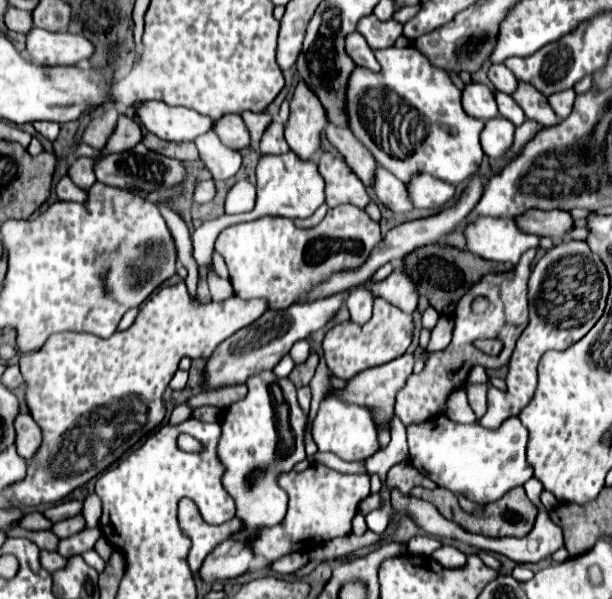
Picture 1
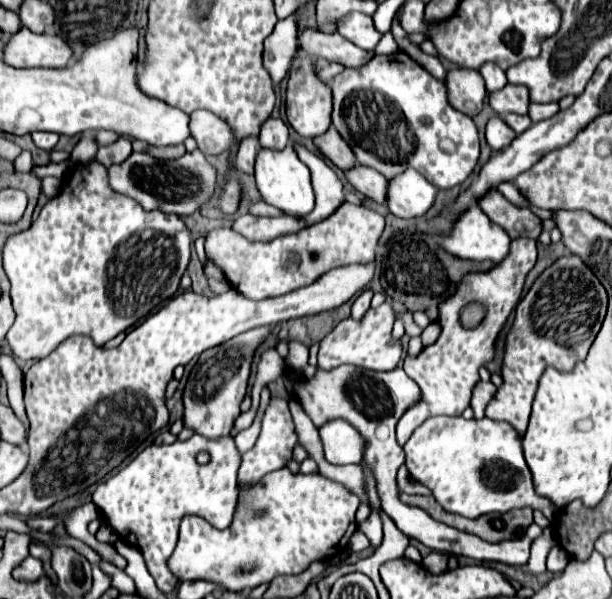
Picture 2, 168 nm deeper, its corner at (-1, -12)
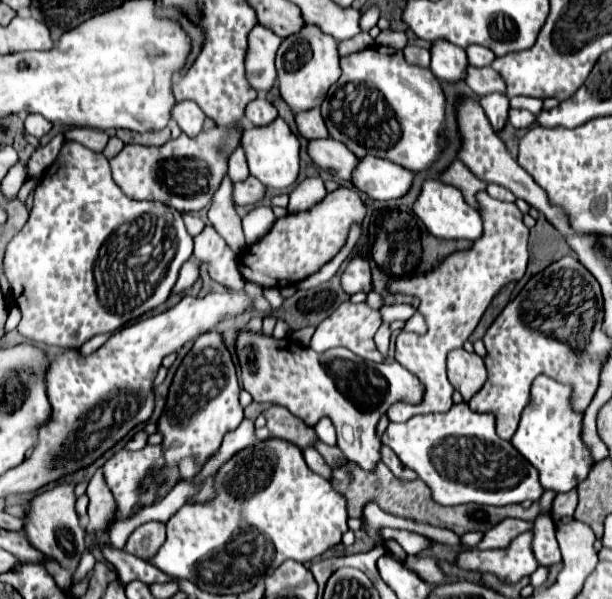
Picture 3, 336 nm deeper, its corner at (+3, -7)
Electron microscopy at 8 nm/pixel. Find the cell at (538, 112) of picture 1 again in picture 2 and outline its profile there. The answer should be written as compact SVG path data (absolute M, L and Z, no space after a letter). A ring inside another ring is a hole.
M507 84L507 88L503 88L501 92L497 92L497 96L489 96L489 104L491 108L499 114L529 114L529 90L525 86L515 86L515 84Z

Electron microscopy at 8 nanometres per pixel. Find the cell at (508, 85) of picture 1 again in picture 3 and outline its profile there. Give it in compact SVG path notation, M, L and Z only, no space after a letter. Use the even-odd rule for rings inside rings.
M469 45L467 49L467 59L473 67L485 67L485 65L491 65L491 61L495 59L493 51L489 51L487 47L483 45Z

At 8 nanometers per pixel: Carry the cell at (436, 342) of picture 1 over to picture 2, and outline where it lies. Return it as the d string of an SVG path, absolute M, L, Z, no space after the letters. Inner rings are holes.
M431 322L431 324L423 330L423 336L421 336L423 346L431 346L431 344L435 344L437 338L439 338L439 334L441 334L441 326L439 326L437 322Z

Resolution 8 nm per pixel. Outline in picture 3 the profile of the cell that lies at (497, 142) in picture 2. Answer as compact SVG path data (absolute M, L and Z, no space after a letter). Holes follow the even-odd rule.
M491 93L491 95L485 95L479 99L487 119L491 121L493 129L495 131L501 131L507 123L507 111L509 111L509 99L501 93Z

